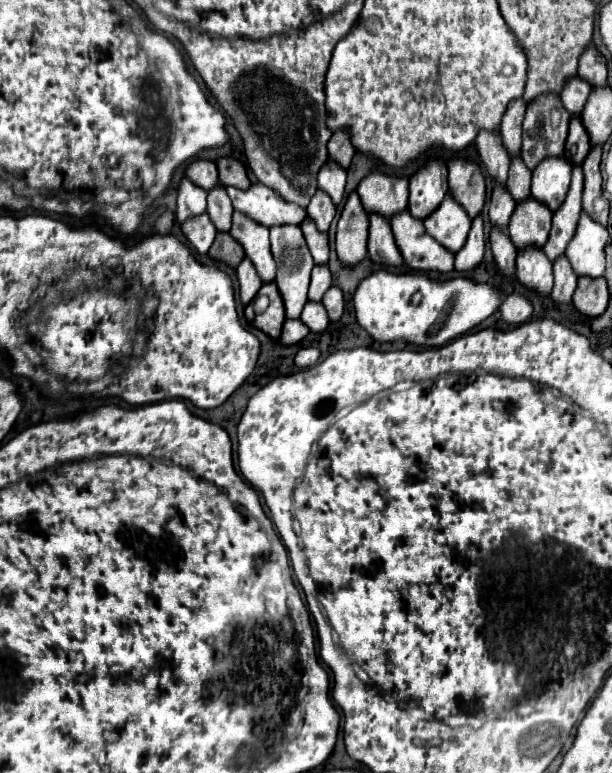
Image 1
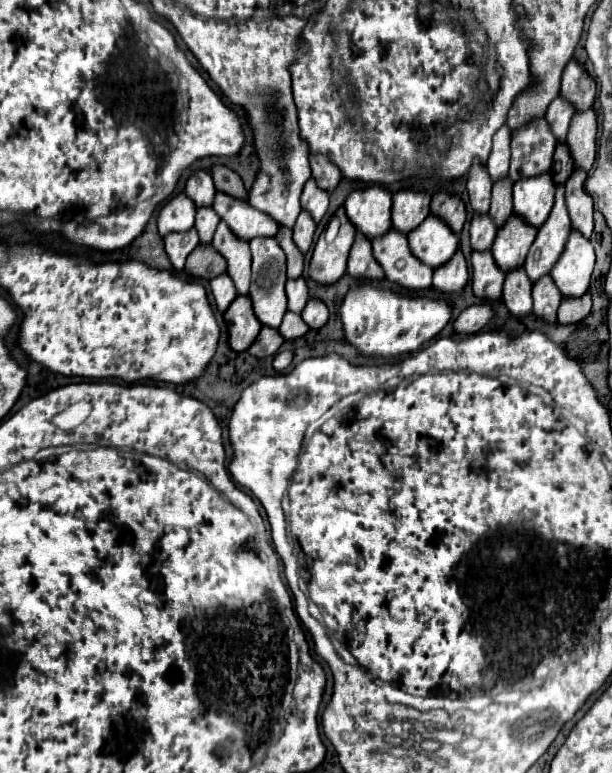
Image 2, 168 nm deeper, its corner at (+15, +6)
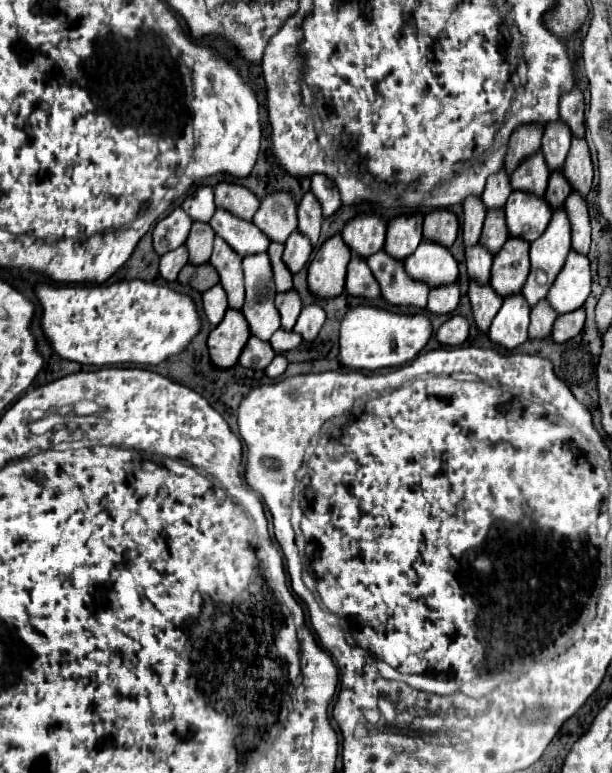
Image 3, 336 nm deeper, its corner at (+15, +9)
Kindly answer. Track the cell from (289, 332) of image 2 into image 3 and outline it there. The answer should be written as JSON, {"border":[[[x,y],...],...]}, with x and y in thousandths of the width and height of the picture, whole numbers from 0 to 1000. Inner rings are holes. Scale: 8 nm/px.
{"border":[[[449,428],[449,433],[440,439],[440,444],[443,444],[443,449],[446,449],[446,454],[453,457],[453,459],[459,459],[459,457],[469,457],[469,454],[475,454],[475,451],[485,451],[489,449],[489,444],[492,444],[492,433],[485,433],[485,431],[479,431],[479,428]]]}

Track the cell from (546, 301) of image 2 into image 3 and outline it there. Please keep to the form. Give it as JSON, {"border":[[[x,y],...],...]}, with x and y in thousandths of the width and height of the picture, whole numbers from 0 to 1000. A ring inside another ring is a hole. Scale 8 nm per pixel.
{"border":[[[894,389],[877,392],[877,395],[868,400],[864,439],[891,439],[891,436],[897,436],[907,413],[910,413],[910,405],[897,397]]]}

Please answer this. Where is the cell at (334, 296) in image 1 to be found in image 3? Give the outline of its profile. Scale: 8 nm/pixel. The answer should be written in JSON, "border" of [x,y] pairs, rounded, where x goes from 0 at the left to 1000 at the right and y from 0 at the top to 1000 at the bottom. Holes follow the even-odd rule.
{"border":[[[511,392],[511,395],[495,397],[495,402],[492,402],[492,408],[489,408],[479,428],[489,431],[495,436],[495,441],[511,444],[518,439],[521,428],[525,428],[528,418],[531,418],[531,402],[521,395]]]}

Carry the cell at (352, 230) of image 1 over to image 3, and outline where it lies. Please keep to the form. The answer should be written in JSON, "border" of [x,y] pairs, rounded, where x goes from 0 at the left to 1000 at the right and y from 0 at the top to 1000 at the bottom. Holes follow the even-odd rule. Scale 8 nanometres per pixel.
{"border":[[[544,304],[538,312],[525,317],[515,335],[505,340],[505,376],[515,382],[515,387],[544,387],[554,384],[564,376],[564,356],[567,356],[567,340],[574,335],[574,325],[564,320],[564,312],[557,304]]]}

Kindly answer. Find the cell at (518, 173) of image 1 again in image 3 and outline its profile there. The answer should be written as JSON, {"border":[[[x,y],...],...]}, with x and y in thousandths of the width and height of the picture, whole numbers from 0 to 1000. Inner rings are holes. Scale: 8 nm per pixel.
{"border":[[[812,273],[812,278],[796,278],[783,314],[789,320],[796,320],[796,325],[802,330],[812,330],[812,325],[819,325],[819,320],[825,317],[828,309],[832,309],[832,304],[828,304],[822,273]]]}

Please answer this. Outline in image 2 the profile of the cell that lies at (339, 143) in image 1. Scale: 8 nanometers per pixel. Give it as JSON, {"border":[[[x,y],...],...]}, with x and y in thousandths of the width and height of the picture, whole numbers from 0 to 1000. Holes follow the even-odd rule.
{"border":[[[508,199],[505,210],[508,210],[508,220],[511,220],[511,230],[515,230],[518,241],[544,248],[544,243],[557,233],[557,220],[551,215],[544,215],[541,204],[534,204],[531,199]]]}

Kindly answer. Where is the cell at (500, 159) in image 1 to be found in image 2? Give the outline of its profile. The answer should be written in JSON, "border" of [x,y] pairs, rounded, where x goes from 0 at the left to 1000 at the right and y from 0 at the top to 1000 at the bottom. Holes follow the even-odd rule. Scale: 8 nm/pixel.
{"border":[[[776,207],[770,220],[766,220],[766,230],[763,230],[763,248],[766,248],[770,269],[776,274],[796,274],[799,272],[802,241],[806,241],[806,233],[796,223],[796,215],[786,212],[783,207]]]}

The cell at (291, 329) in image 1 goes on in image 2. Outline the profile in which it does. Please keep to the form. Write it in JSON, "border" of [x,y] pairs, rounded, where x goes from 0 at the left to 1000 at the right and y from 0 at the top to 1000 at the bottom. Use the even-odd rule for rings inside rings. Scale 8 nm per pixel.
{"border":[[[430,422],[426,424],[426,432],[420,435],[420,440],[410,445],[407,455],[413,461],[423,461],[423,463],[433,463],[433,461],[446,461],[462,445],[462,437],[459,437],[459,429],[453,424],[443,424],[443,422]]]}

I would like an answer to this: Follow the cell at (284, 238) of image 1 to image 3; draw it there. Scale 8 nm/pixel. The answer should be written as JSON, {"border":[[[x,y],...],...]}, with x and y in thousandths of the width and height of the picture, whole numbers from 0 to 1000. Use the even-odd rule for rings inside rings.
{"border":[[[436,327],[407,330],[407,335],[397,335],[397,356],[400,395],[394,405],[407,418],[410,433],[423,436],[426,441],[440,441],[459,423],[459,415],[453,413],[453,400],[446,397],[446,351],[440,345]]]}

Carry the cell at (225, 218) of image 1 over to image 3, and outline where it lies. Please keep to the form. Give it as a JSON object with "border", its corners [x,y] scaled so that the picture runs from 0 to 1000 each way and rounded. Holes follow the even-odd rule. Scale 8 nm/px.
{"border":[[[315,288],[312,301],[302,312],[312,343],[332,343],[342,338],[348,325],[348,309],[348,296],[338,288]]]}

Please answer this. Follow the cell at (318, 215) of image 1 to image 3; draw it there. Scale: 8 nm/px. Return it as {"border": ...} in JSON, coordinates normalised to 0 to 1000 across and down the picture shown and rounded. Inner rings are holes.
{"border":[[[482,299],[472,309],[469,309],[469,314],[466,314],[466,325],[462,325],[462,340],[469,343],[469,348],[482,356],[482,353],[489,353],[498,343],[502,343],[502,338],[505,338],[505,332],[508,332],[508,314],[505,314],[505,309],[498,309],[498,304],[492,304],[489,299]]]}

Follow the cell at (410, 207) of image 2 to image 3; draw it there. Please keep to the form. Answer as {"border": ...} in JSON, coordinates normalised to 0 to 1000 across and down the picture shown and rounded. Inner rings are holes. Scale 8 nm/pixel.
{"border":[[[688,278],[675,281],[649,281],[632,294],[629,327],[636,327],[649,338],[662,338],[688,314]]]}

